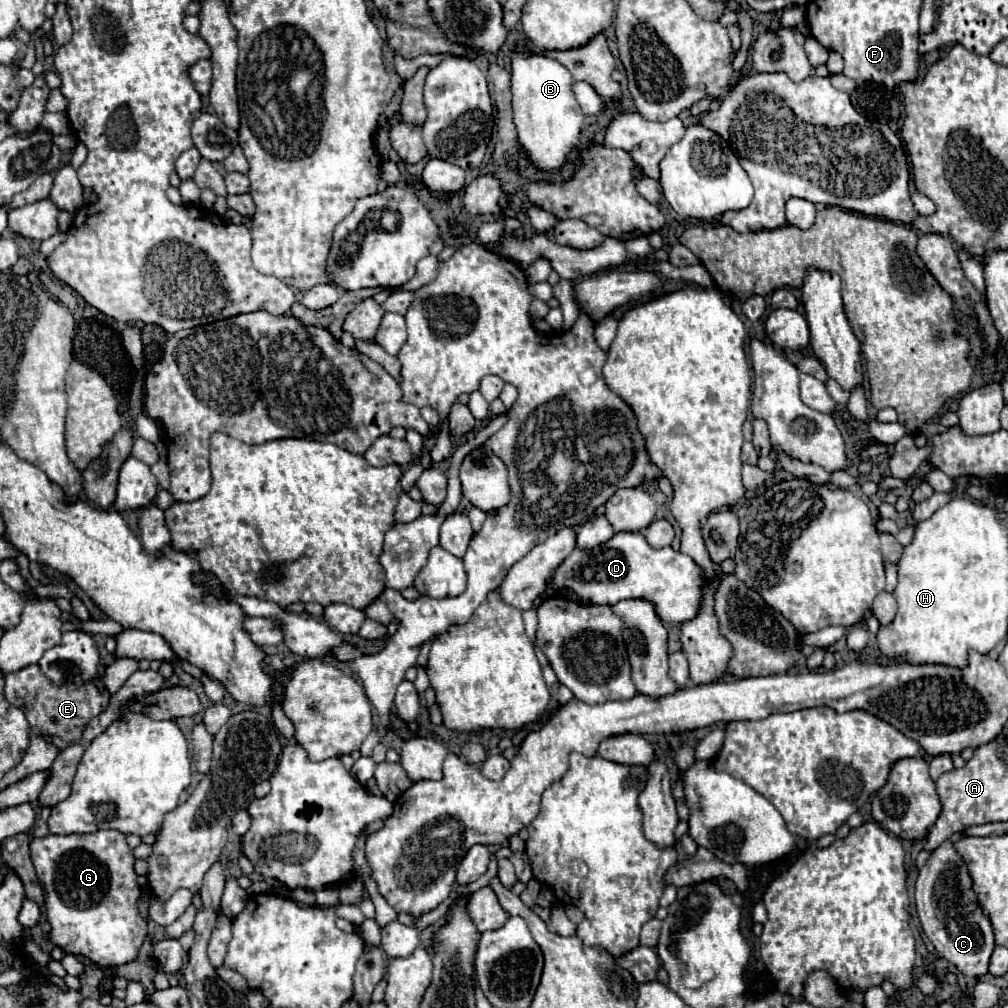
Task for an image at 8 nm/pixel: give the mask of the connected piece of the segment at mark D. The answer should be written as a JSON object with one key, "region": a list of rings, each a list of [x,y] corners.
{"region":[[[618,531],[606,543],[592,549],[574,549],[546,579],[542,599],[556,595],[562,589],[572,589],[586,603],[616,605],[624,599],[646,599],[654,605],[662,621],[684,623],[698,613],[702,599],[702,573],[700,567],[684,553],[672,547],[654,549],[646,543],[642,533]]]}

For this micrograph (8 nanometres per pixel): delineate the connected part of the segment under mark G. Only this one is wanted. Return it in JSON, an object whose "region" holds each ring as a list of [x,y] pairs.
{"region":[[[96,831],[96,833],[74,833],[74,835],[48,835],[30,843],[30,855],[36,867],[36,875],[44,889],[48,921],[52,925],[50,941],[68,953],[84,955],[98,965],[116,967],[126,965],[138,957],[138,951],[148,933],[148,921],[140,915],[136,903],[142,897],[138,875],[134,871],[134,853],[126,843],[126,835],[120,831]]]}

